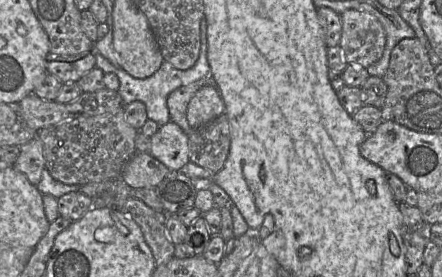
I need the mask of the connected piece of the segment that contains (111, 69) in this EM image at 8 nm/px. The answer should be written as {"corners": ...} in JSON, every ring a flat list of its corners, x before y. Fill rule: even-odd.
{"corners":[[205,17,200,22,200,52,199,57,193,67,187,70,179,70,170,63,164,61,160,68,150,77,137,79,125,72,120,66,113,66,101,54,95,53,96,67,104,73,114,73,119,79,118,93,122,99,123,106,127,106,133,101,140,101,145,105,147,118,155,121,159,127,168,123,171,118,167,106,167,98,174,90,189,85,200,79,209,77,210,65,207,59,207,20]]}

